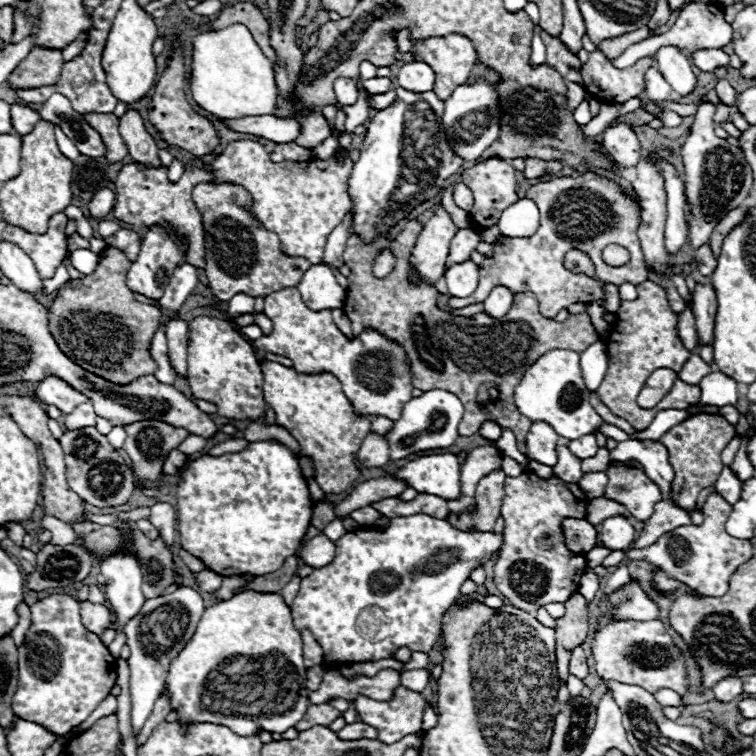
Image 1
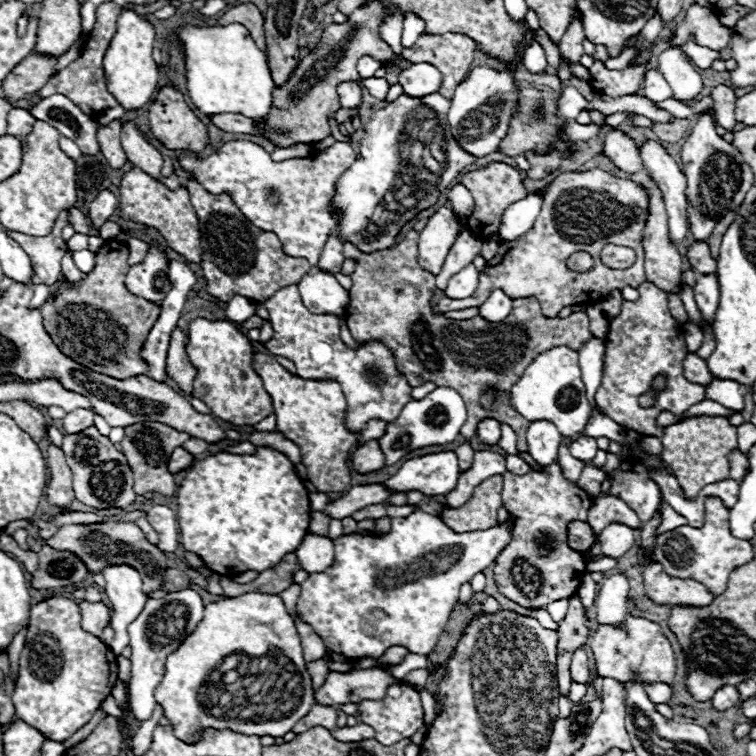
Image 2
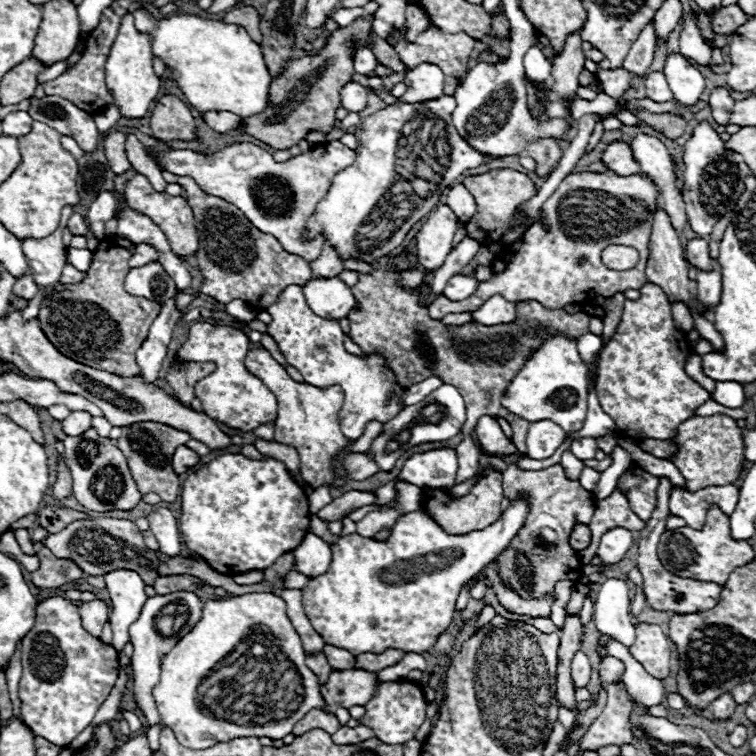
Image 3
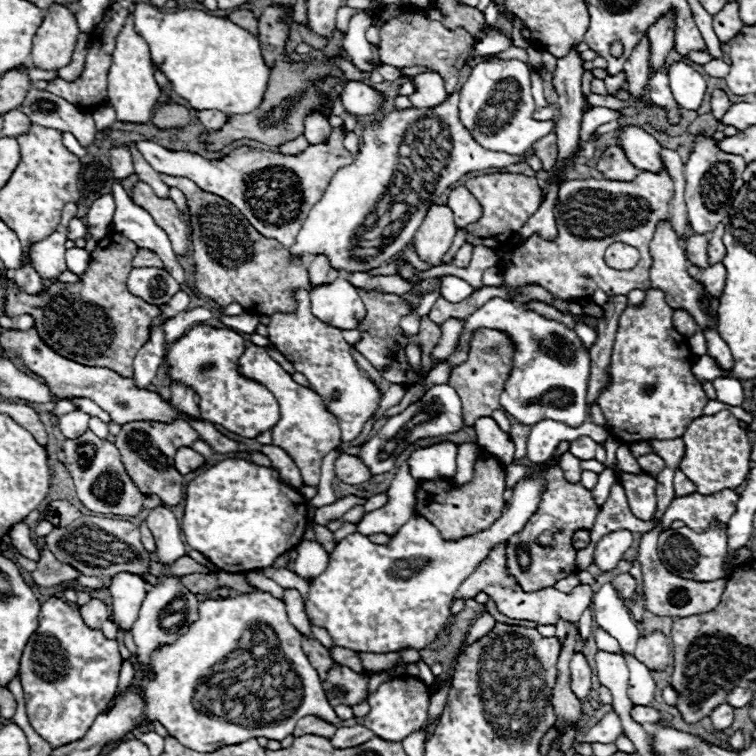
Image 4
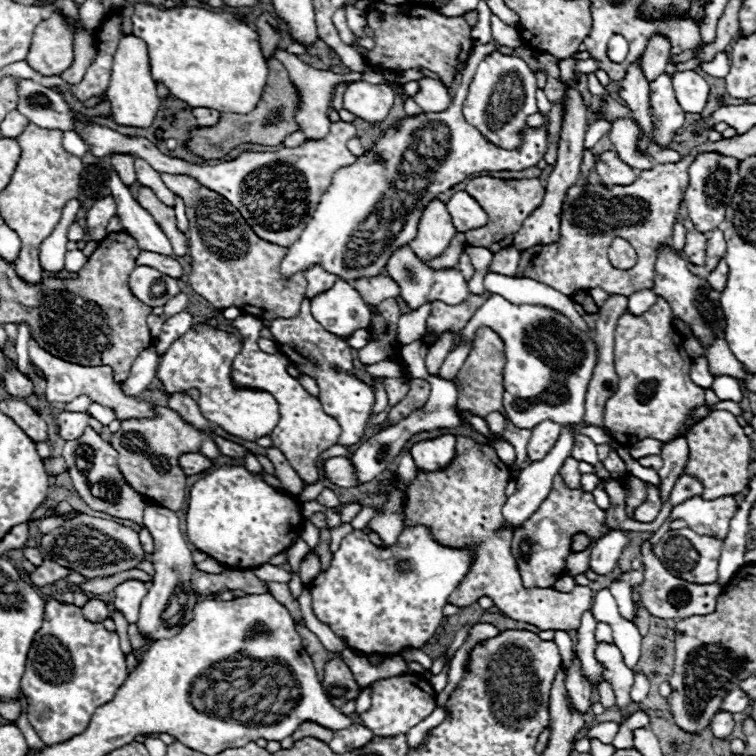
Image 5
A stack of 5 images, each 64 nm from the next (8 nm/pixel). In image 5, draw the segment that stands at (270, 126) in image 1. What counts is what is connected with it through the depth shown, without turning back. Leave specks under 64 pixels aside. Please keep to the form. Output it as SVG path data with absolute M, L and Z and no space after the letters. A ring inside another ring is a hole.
M192 108L192 114L194 114L198 126L212 126L220 120L220 112L210 110L210 108Z

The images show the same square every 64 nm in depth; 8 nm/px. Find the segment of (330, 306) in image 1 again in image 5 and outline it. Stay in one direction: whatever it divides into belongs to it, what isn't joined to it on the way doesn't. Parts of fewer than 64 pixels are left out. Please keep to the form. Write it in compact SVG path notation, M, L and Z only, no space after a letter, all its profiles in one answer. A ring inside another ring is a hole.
M336 280L330 290L312 298L312 316L322 328L342 340L348 340L360 328L368 328L372 320L362 296L344 280Z

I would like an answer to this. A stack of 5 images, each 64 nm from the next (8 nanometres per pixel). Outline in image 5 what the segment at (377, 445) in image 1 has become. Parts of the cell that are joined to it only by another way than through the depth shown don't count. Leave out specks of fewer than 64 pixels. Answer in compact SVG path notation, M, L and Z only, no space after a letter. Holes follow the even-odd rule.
M344 456L330 458L330 460L326 460L324 468L326 468L326 478L332 484L336 484L340 488L352 488L352 486L356 486L354 468L352 468L352 462L348 458L344 458Z

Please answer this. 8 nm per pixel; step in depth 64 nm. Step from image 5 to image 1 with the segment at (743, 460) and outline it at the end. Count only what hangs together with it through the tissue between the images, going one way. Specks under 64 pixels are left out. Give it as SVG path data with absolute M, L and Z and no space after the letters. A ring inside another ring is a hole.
M696 414L686 418L682 424L670 428L660 442L668 450L668 462L674 470L674 482L672 482L672 498L680 508L694 510L696 508L696 498L702 488L708 488L714 484L724 470L724 462L720 458L722 450L728 446L728 442L736 436L736 430L732 424L726 422L724 416L720 414Z

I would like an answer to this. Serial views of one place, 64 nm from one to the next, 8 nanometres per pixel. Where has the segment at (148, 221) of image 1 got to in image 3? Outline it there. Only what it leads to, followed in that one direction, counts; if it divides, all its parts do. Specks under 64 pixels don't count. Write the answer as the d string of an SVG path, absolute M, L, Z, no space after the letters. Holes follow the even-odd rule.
M134 176L128 186L126 186L126 192L124 192L124 198L128 202L130 208L134 210L140 210L142 214L146 214L150 220L154 220L154 224L158 224L162 228L162 232L166 234L168 242L170 242L170 248L174 254L178 256L188 256L188 254L194 254L198 250L198 238L196 238L196 226L194 226L194 214L192 214L192 208L188 206L188 202L178 196L170 196L170 194L158 194L154 192L154 188L150 186L150 182L144 178L144 176Z

